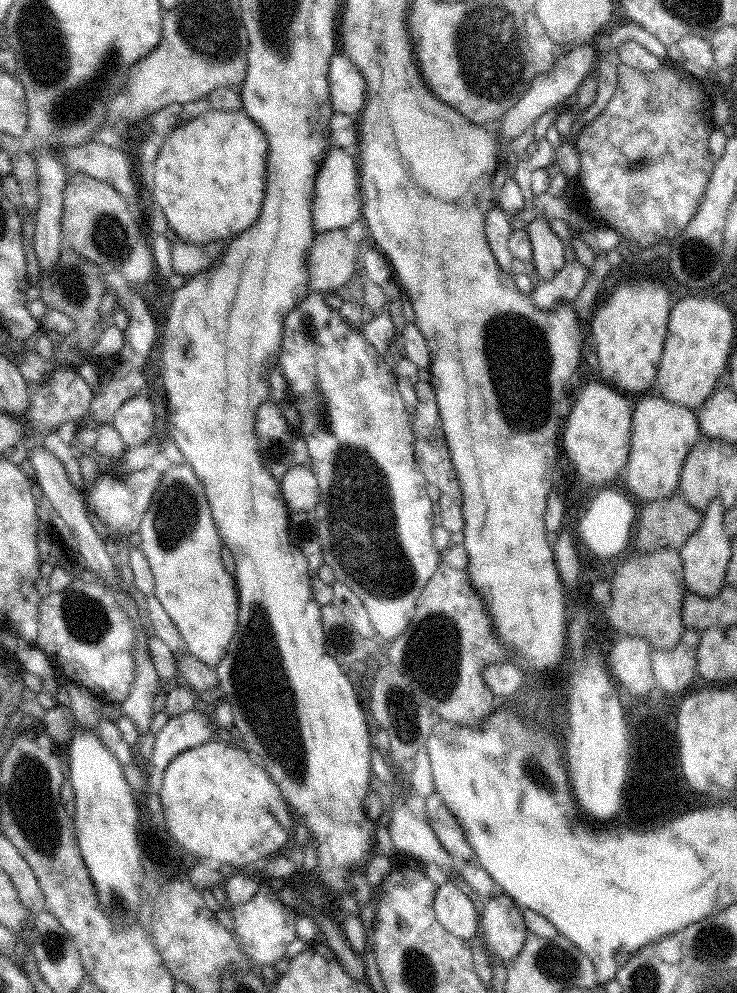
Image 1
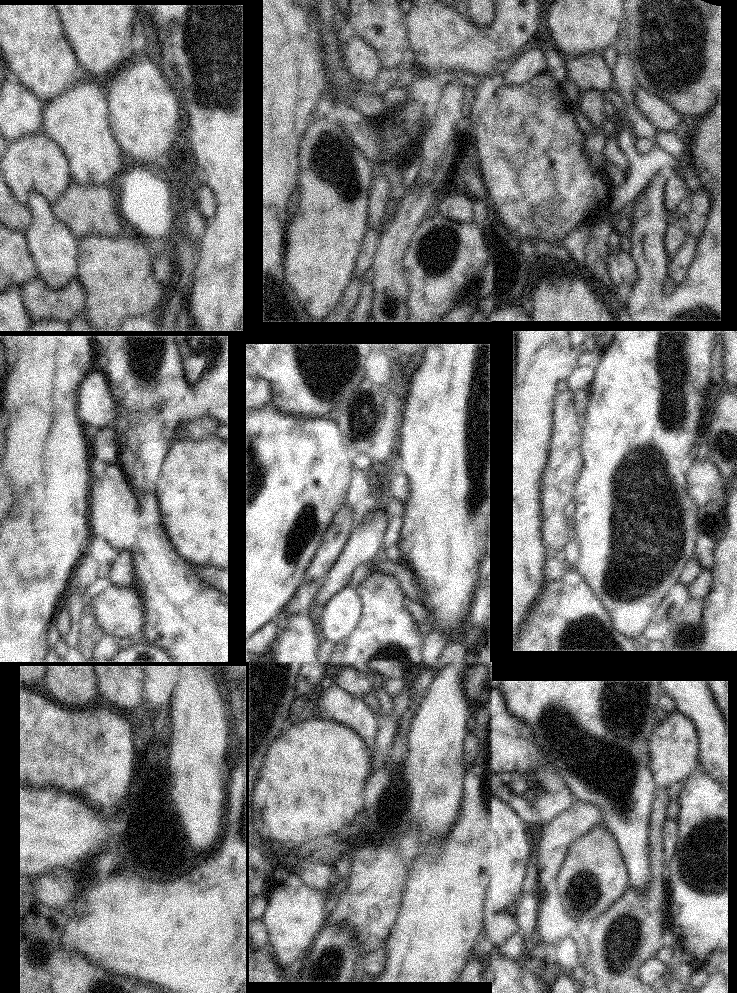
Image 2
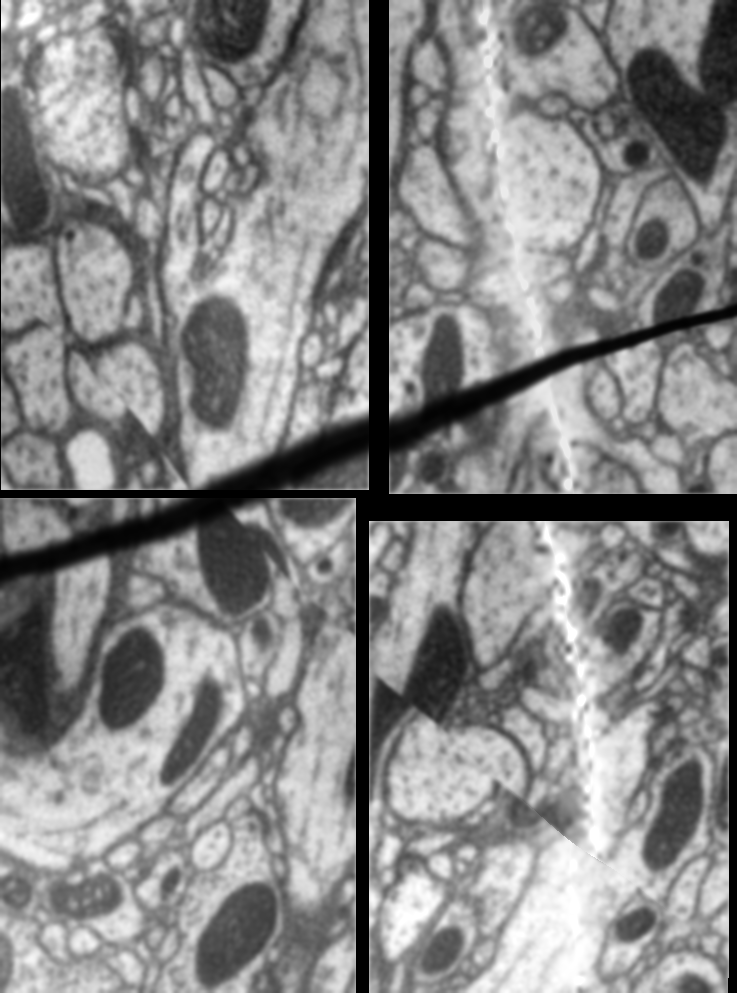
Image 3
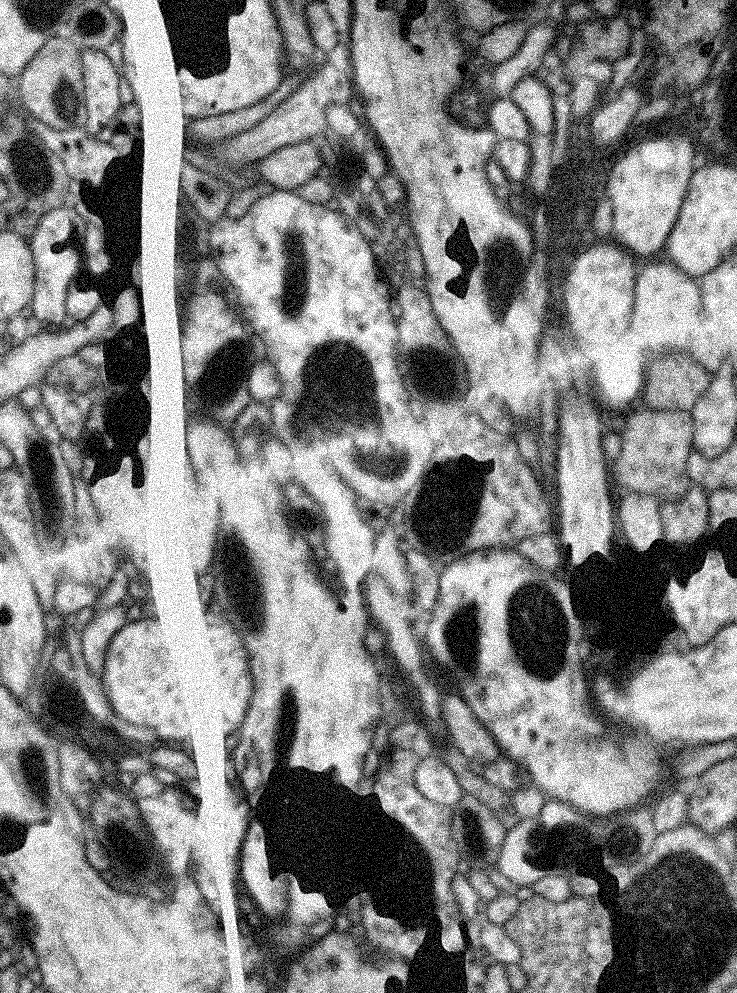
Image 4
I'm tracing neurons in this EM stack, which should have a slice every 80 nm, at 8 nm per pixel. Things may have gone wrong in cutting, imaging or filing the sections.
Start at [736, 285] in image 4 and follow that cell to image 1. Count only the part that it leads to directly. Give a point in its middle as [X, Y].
[721, 419]

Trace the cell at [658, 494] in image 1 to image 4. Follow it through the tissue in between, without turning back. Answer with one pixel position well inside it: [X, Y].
[667, 306]

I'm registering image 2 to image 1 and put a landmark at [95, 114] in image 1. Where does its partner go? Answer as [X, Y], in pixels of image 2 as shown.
[577, 773]

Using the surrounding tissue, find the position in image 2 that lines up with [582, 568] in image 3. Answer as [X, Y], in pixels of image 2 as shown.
[393, 196]

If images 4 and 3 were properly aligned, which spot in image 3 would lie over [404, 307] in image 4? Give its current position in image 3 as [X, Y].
[317, 412]

